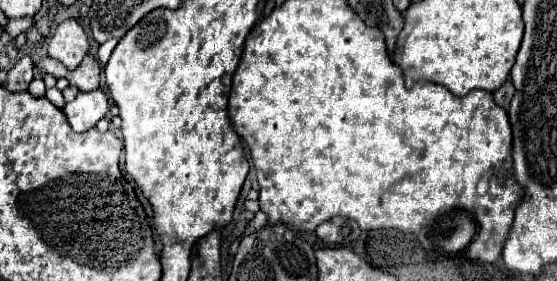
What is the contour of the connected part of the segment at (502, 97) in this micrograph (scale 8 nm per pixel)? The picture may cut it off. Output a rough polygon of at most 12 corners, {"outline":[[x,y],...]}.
{"outline":[[507,80],[493,98],[499,106],[507,108],[513,92],[513,82]]}

